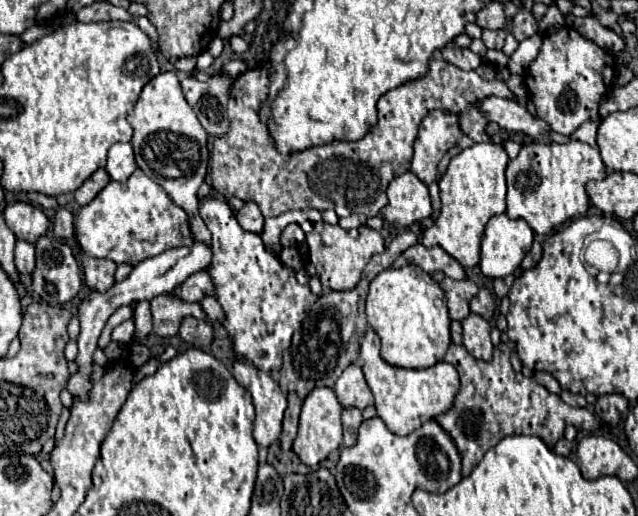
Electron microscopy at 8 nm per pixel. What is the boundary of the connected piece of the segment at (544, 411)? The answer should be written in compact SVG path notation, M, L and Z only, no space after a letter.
M501 343L495 347L495 357L491 361L479 361L463 345L451 345L447 349L445 361L457 367L461 389L455 405L435 421L453 437L463 457L463 477L473 471L487 449L497 445L497 441L501 441L505 435L513 433L513 425L517 435L537 435L549 447L553 447L559 437L563 437L567 425L575 425L583 433L593 433L600 428L599 422L588 408L569 407L559 395L549 393L537 381L513 371L509 353L509 347Z

